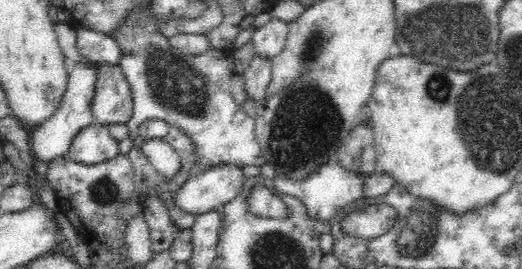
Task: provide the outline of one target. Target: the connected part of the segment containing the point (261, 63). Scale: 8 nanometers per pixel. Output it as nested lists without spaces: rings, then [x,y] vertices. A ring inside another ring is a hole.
[[[255,53],[248,66],[244,69],[244,81],[247,94],[255,102],[266,97],[266,91],[272,78],[272,60]]]

